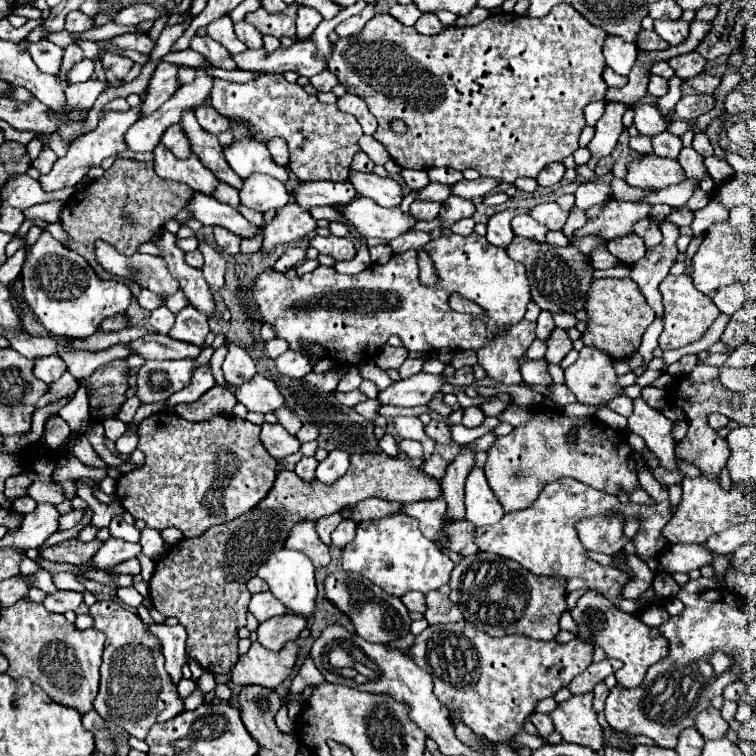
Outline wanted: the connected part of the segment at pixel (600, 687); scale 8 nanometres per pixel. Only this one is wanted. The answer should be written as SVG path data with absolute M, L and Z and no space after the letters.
M604 682L596 684L596 688L592 690L594 692L594 710L596 712L602 712L604 710L604 702L606 702L606 696L608 696L608 688Z

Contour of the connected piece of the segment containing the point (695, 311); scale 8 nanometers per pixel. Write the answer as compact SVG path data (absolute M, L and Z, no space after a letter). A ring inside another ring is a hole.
M668 274L660 282L660 292L662 292L664 308L666 308L664 332L660 334L660 348L680 348L680 346L686 346L686 344L692 344L692 342L700 340L706 334L706 330L710 328L710 324L720 314L716 304L708 296L704 296L700 290L696 290L690 276Z

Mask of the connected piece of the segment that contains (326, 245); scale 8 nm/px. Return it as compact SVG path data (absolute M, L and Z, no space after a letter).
M316 236L310 242L312 248L316 248L320 254L328 254L334 260L352 260L356 254L356 248L350 238L338 238L338 236Z

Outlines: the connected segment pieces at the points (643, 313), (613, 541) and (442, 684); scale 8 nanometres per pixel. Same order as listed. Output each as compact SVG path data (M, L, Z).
M596 278L588 292L586 310L590 322L588 330L582 334L584 344L596 346L598 350L614 358L632 356L640 348L642 334L654 322L654 310L648 306L646 298L632 278Z
M606 516L584 518L576 524L578 538L586 550L612 556L630 542L630 538L624 536L624 522L626 520L622 518L606 518Z
M460 620L428 626L406 652L432 676L436 698L450 712L460 708L462 722L474 734L492 742L512 742L514 736L524 730L526 718L542 698L566 688L592 664L594 644L580 638L566 644L532 640L528 636L492 638L466 620Z

